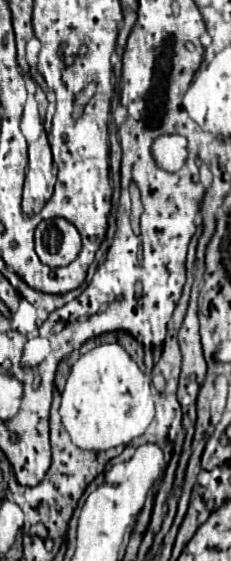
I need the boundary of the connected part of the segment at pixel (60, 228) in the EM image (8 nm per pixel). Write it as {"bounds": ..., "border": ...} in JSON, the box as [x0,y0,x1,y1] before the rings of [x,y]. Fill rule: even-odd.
{"bounds":[35,218,81,268],"border":[[[65,218],[43,220],[35,228],[35,252],[49,268],[71,264],[81,250],[81,236],[77,228]]]}

